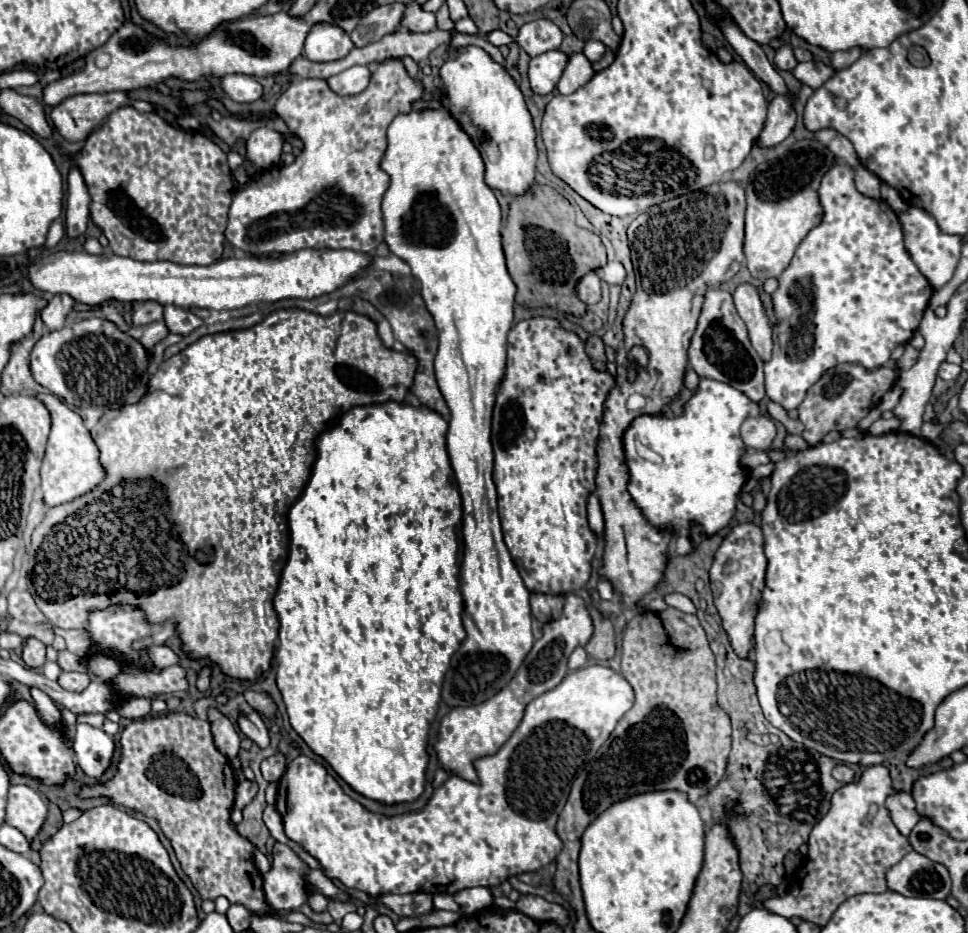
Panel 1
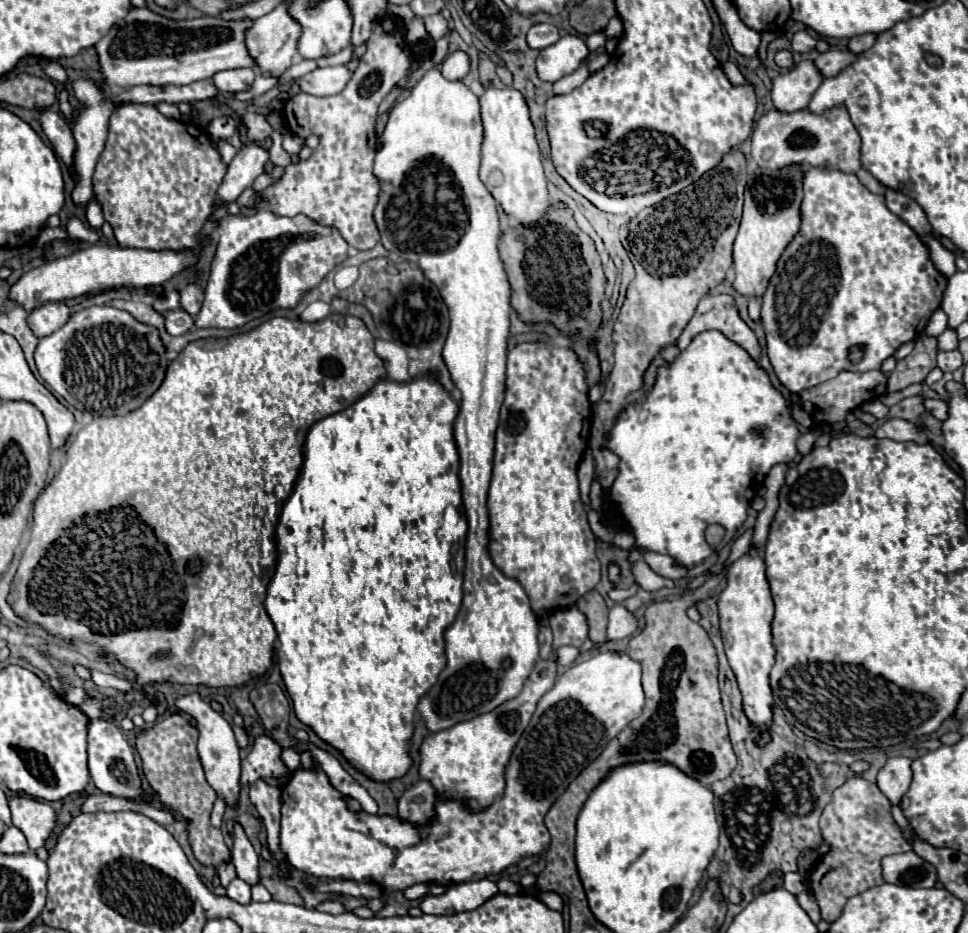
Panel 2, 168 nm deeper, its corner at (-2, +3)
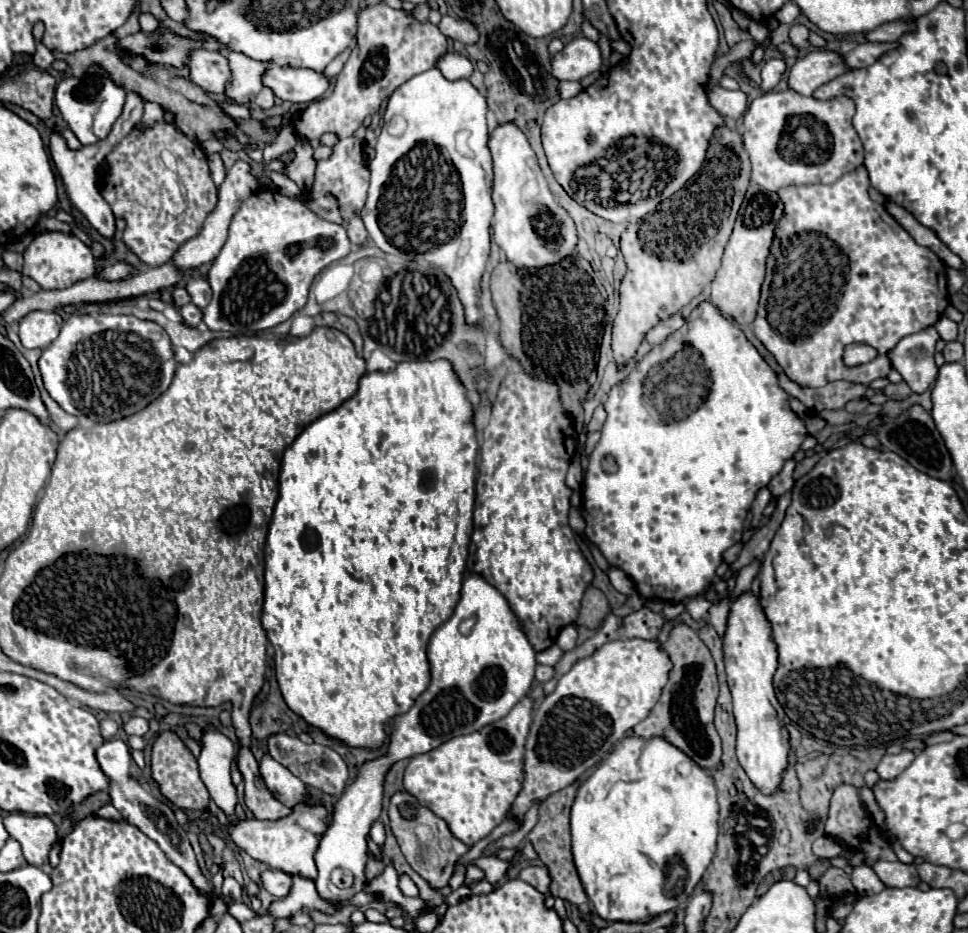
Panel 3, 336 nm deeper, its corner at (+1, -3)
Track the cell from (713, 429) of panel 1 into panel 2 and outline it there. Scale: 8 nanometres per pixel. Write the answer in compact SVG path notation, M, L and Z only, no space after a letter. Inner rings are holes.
M704 331L694 337L690 347L670 367L658 369L658 381L650 395L628 405L610 431L608 447L620 457L618 477L608 493L610 505L618 507L616 523L632 529L640 547L668 553L690 569L720 551L734 537L736 529L746 521L750 499L770 467L774 463L790 463L798 455L798 435L784 397L772 387L764 369L720 331ZM756 425L766 429L762 437L752 433ZM712 523L726 529L718 547L710 547L704 537L706 527Z

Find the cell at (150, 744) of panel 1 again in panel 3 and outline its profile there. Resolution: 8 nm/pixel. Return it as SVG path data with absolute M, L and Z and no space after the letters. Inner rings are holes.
M163 731L157 737L157 741L153 743L151 769L153 769L153 779L159 783L161 793L177 807L181 807L181 809L205 809L209 805L209 791L199 777L197 759L191 755L191 751L185 747L185 743L175 733Z

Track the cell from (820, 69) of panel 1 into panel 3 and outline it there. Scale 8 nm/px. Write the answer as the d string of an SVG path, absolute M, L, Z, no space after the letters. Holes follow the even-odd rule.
M861 43L857 45L853 51L849 51L845 55L845 61L851 69L859 69L859 67L869 67L873 65L877 59L881 59L881 55L885 55L891 49L897 49L899 43Z

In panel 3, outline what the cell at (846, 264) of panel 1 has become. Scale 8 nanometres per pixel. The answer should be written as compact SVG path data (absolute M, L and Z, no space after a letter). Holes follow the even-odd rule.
M859 165L855 171L845 173L839 181L831 183L831 185L801 185L801 187L791 187L791 189L779 189L777 197L783 201L783 215L777 221L775 227L775 235L773 235L773 243L769 249L769 257L767 257L767 273L765 273L765 281L761 287L761 301L759 301L759 311L757 311L757 319L753 323L753 333L755 337L771 351L771 355L777 359L777 363L783 367L785 375L791 377L791 381L799 383L799 385L807 385L807 387L823 387L831 381L837 379L845 379L851 383L861 383L861 385L869 385L873 379L879 377L887 377L891 371L891 363L887 359L887 351L893 349L897 345L899 339L903 339L909 333L917 333L925 327L931 327L937 323L939 319L939 301L941 301L941 313L947 307L947 277L945 277L945 263L927 247L921 247L915 243L915 239L887 213L887 209L875 201L871 201L869 197L869 175L865 165ZM851 343L863 343L863 345L871 345L879 351L879 357L865 363L865 365L857 365L857 367L847 367L843 363L843 349Z

